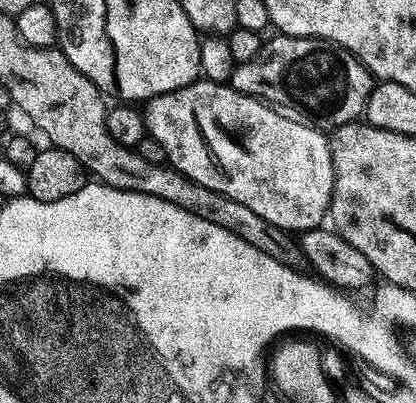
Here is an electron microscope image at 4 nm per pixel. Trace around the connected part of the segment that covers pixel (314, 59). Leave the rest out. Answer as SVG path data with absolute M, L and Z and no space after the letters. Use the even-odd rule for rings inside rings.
M278 33L276 37L270 42L269 39L262 41L259 52L251 56L251 60L236 63L228 85L234 86L247 96L260 98L262 102L280 108L322 132L332 132L339 126L347 125L348 122L358 121L364 115L375 79L356 56L334 42L326 42L324 38L296 38L282 33Z

